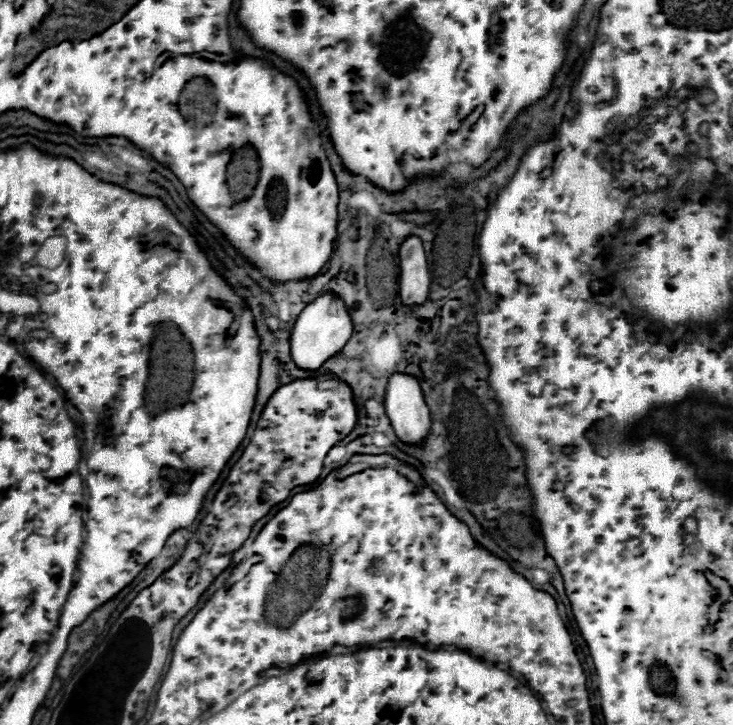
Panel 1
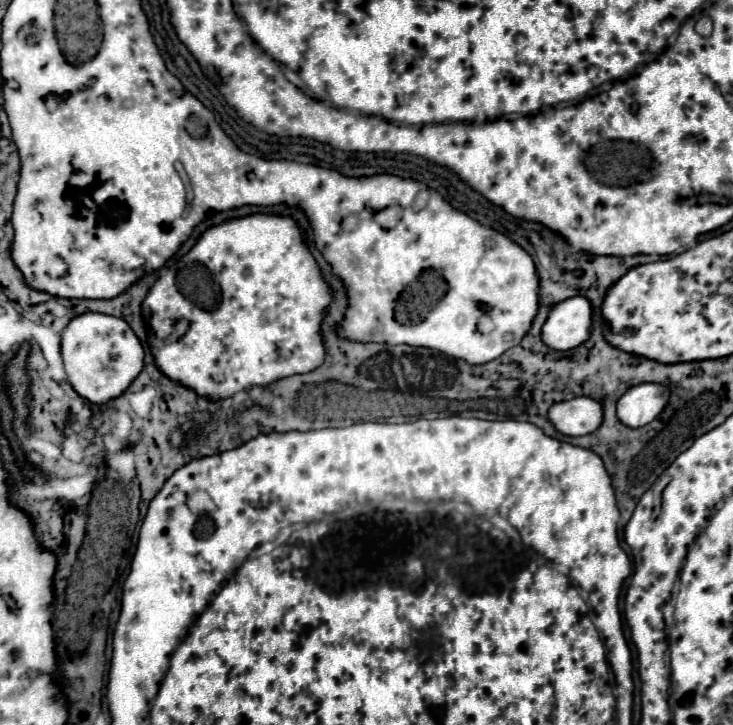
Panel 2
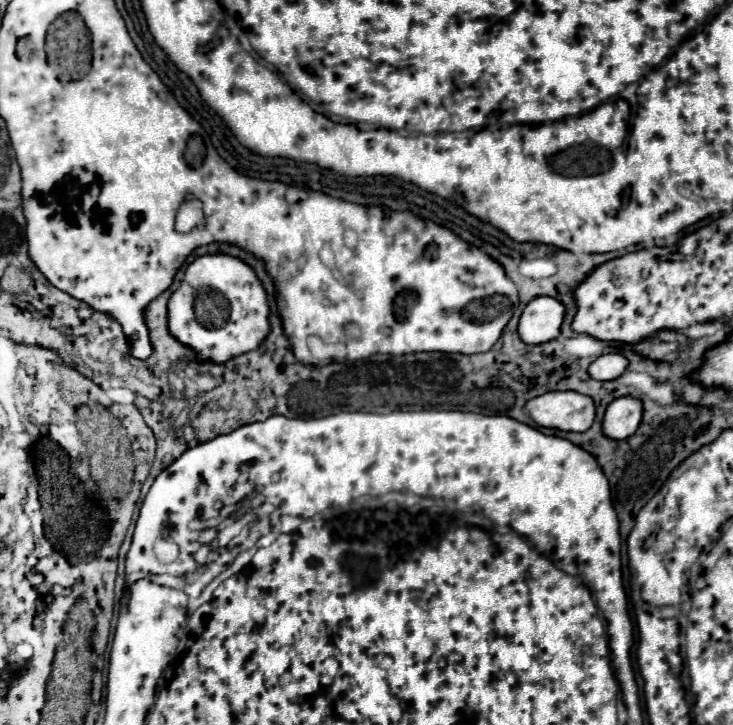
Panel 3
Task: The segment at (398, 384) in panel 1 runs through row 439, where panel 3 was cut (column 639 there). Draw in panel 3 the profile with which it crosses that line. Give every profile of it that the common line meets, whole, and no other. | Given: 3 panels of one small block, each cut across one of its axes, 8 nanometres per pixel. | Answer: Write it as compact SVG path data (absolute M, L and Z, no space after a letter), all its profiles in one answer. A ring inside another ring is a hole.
M632 396L616 398L606 408L602 430L604 434L608 434L608 438L626 440L638 430L642 422L642 414L644 414L644 408L638 398L632 398Z

